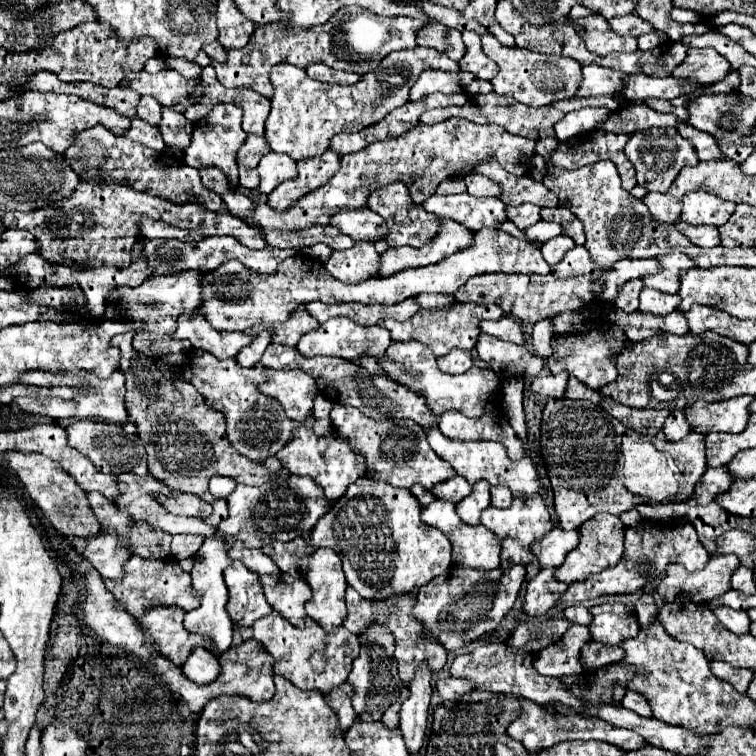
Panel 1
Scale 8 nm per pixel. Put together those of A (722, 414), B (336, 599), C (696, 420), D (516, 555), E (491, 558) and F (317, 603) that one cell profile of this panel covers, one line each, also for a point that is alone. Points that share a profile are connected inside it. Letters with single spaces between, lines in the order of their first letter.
A C
B F
D
E

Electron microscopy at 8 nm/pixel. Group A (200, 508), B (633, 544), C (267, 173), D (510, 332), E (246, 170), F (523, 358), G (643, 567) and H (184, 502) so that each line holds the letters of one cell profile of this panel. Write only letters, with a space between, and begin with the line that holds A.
A H
B G
C
D
E
F

